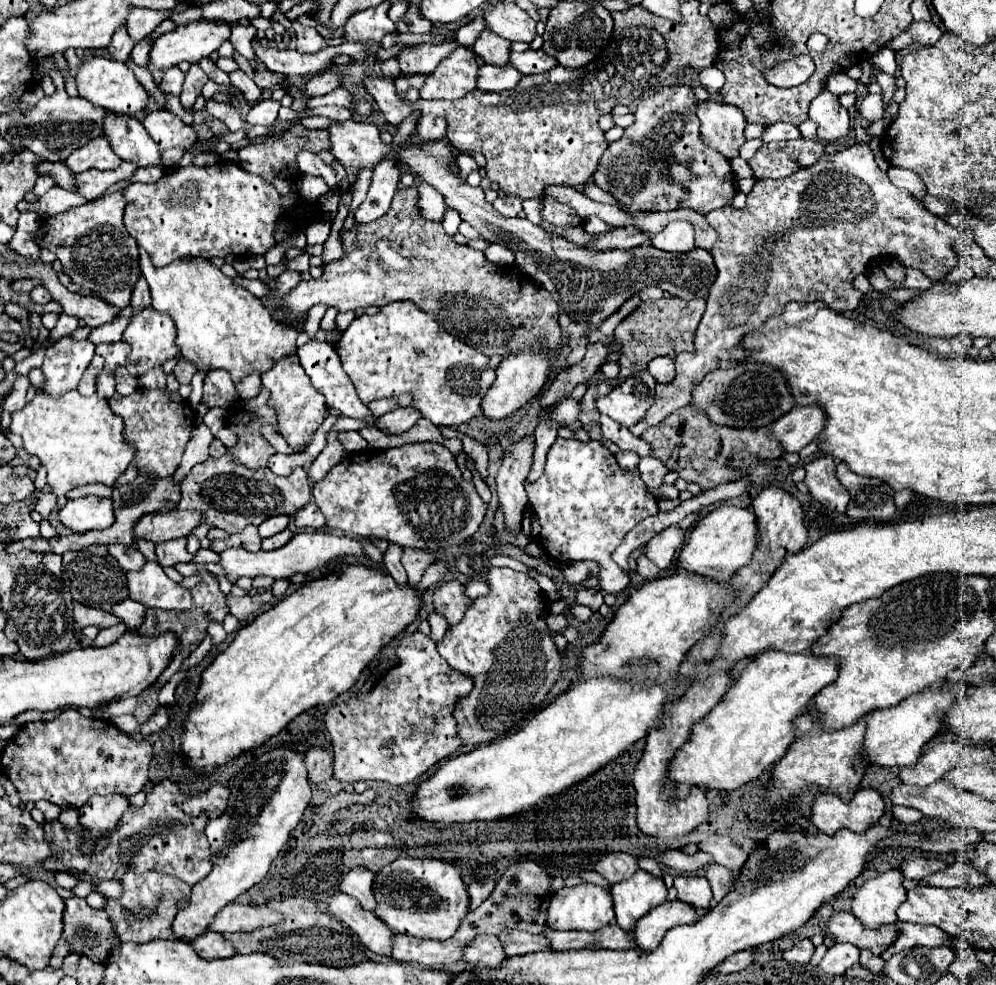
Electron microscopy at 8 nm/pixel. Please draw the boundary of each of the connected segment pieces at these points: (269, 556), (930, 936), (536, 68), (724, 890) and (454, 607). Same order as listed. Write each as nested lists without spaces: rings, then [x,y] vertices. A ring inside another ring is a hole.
[[[297,533],[293,535],[293,539],[283,545],[281,549],[275,551],[245,551],[241,547],[229,547],[223,553],[219,553],[219,565],[225,571],[225,577],[235,583],[239,577],[259,577],[259,575],[267,575],[273,579],[289,579],[295,573],[311,573],[313,569],[323,571],[325,567],[329,567],[329,561],[337,561],[339,557],[345,555],[355,555],[359,561],[365,557],[363,547],[357,539],[349,539],[343,535],[333,535],[333,533]]]
[[[895,923],[899,929],[899,937],[897,941],[881,955],[885,961],[895,955],[901,953],[903,949],[913,949],[913,947],[941,947],[947,945],[953,949],[957,949],[959,945],[963,945],[963,939],[957,937],[947,937],[947,933],[934,925],[913,925],[913,923]]]
[[[529,49],[525,53],[511,53],[511,63],[523,73],[523,75],[535,75],[535,73],[543,73],[549,71],[557,65],[555,57],[549,57],[547,53],[543,53],[543,49]]]
[[[713,863],[713,865],[709,865],[705,869],[705,877],[711,883],[713,899],[719,903],[731,891],[731,877],[733,877],[733,873],[727,867]]]
[[[457,581],[445,583],[435,591],[435,611],[445,615],[449,625],[461,621],[463,613],[473,605],[473,599],[463,593],[463,585]]]

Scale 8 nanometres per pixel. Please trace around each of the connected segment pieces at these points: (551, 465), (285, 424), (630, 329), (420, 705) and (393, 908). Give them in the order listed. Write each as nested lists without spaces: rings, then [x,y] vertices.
[[[559,437],[547,453],[545,473],[527,487],[529,505],[541,525],[539,543],[547,555],[561,563],[595,559],[601,565],[599,577],[605,581],[605,593],[621,593],[629,585],[629,577],[613,563],[611,553],[637,523],[659,513],[657,499],[641,481],[639,469],[621,469],[613,453],[599,441],[579,443]]]
[[[289,355],[289,357],[279,359],[267,373],[261,375],[261,379],[263,379],[263,387],[267,387],[271,391],[269,401],[277,411],[279,429],[281,429],[281,435],[285,437],[285,441],[291,447],[307,445],[311,441],[311,437],[315,435],[315,429],[323,423],[323,419],[327,415],[327,405],[325,405],[325,397],[313,387],[311,379],[299,365],[299,357]]]
[[[693,299],[693,301],[683,301],[683,311],[655,311],[653,303],[641,303],[637,311],[633,311],[623,323],[615,329],[615,339],[621,343],[623,351],[619,355],[619,365],[621,365],[621,379],[627,379],[635,375],[637,371],[647,369],[647,363],[653,357],[667,355],[667,357],[677,357],[683,351],[693,351],[693,339],[697,325],[705,313],[705,301],[703,299]]]
[[[423,633],[405,635],[396,649],[396,654],[398,664],[389,669],[367,695],[351,697],[345,703],[337,703],[329,707],[329,711],[323,717],[335,753],[333,777],[337,781],[387,781],[391,785],[411,783],[461,747],[453,711],[459,699],[467,697],[467,693],[473,689],[471,677],[451,669],[445,663],[445,659],[437,653],[435,641]]]
[[[399,857],[375,875],[373,893],[377,899],[375,915],[395,933],[429,939],[449,939],[459,929],[463,915],[469,911],[467,887],[459,871],[441,859]]]

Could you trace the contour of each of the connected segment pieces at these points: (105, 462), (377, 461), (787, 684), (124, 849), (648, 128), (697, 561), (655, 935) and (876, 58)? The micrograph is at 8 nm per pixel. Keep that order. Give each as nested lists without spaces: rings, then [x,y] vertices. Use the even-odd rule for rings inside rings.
[[[37,391],[29,405],[13,413],[9,425],[9,431],[23,437],[25,449],[47,467],[47,485],[57,497],[81,485],[115,485],[135,453],[135,447],[123,437],[123,429],[123,419],[109,409],[105,399],[97,395],[83,397],[77,391],[69,391],[57,399]]]
[[[439,443],[353,453],[333,467],[323,481],[315,483],[311,493],[329,529],[349,537],[379,537],[401,547],[431,551],[467,541],[487,511],[475,485],[463,479],[453,453]]]
[[[767,649],[759,653],[739,675],[735,685],[729,689],[729,693],[721,699],[719,705],[711,709],[703,721],[695,723],[695,729],[691,729],[691,741],[679,749],[679,753],[673,757],[669,779],[675,785],[677,799],[687,797],[687,793],[693,787],[699,789],[721,789],[721,791],[733,791],[741,785],[757,779],[765,769],[769,769],[783,753],[787,753],[787,747],[795,741],[795,729],[793,719],[811,703],[811,699],[829,683],[837,679],[837,667],[835,657],[815,657],[811,653],[783,653],[775,649]]]
[[[163,781],[153,787],[143,807],[127,809],[111,835],[97,841],[93,855],[81,855],[81,837],[77,827],[65,829],[59,821],[45,823],[45,837],[51,845],[51,857],[43,861],[43,867],[47,871],[67,871],[81,881],[121,879],[127,871],[161,871],[195,885],[211,871],[211,847],[205,837],[205,825],[227,809],[227,799],[229,789],[217,783],[203,795],[187,797],[175,783]]]
[[[673,85],[673,87],[663,87],[661,91],[651,93],[649,97],[639,99],[637,111],[635,111],[635,123],[625,129],[623,137],[607,147],[603,153],[597,171],[593,173],[593,183],[607,193],[611,193],[617,203],[621,205],[623,211],[627,213],[653,213],[653,211],[669,211],[669,209],[679,209],[679,207],[689,207],[701,215],[725,207],[731,203],[735,195],[735,177],[731,171],[729,161],[715,149],[709,149],[701,141],[699,133],[699,119],[695,115],[695,97],[691,87],[687,85]],[[671,161],[685,165],[693,175],[691,181],[685,183],[669,183],[667,181],[667,165]]]
[[[723,505],[713,509],[707,517],[703,517],[697,527],[689,533],[689,545],[685,545],[677,557],[679,567],[697,573],[701,577],[709,577],[713,581],[727,581],[735,571],[743,565],[751,563],[751,553],[757,545],[757,527],[751,509]]]
[[[665,901],[641,917],[633,929],[633,937],[643,951],[653,951],[659,947],[661,939],[671,927],[691,925],[699,921],[701,913],[683,901]]]
[[[881,49],[881,51],[877,51],[877,53],[871,57],[871,61],[877,63],[877,65],[879,65],[885,73],[889,73],[889,75],[893,75],[893,73],[897,71],[895,61],[893,61],[893,51],[891,51],[891,49]]]

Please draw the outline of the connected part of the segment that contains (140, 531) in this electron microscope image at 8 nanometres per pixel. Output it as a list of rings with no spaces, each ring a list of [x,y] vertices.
[[[171,511],[171,513],[151,513],[139,519],[135,525],[135,537],[149,539],[153,543],[187,537],[195,527],[203,523],[203,515],[195,511]]]

